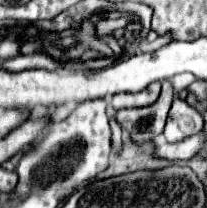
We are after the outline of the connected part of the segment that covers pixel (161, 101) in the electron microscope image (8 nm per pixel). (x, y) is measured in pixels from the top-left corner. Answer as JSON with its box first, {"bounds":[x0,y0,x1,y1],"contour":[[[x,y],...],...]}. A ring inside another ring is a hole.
{"bounds":[115,81,175,141],"contour":[[[163,81],[163,89],[157,103],[149,107],[141,107],[141,109],[121,109],[115,113],[117,121],[125,129],[125,133],[131,135],[133,139],[149,141],[151,137],[157,137],[159,133],[163,133],[173,97],[175,93],[173,93],[171,83]]]}

